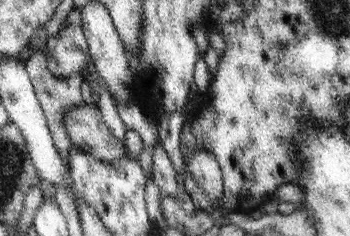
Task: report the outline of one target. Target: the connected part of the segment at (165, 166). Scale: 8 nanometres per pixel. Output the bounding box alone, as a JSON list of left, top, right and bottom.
[150,142,181,199]

